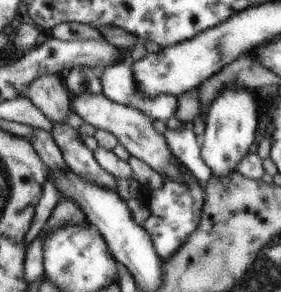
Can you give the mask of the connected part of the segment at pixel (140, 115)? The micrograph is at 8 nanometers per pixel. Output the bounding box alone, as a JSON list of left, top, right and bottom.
[72,92,185,181]

